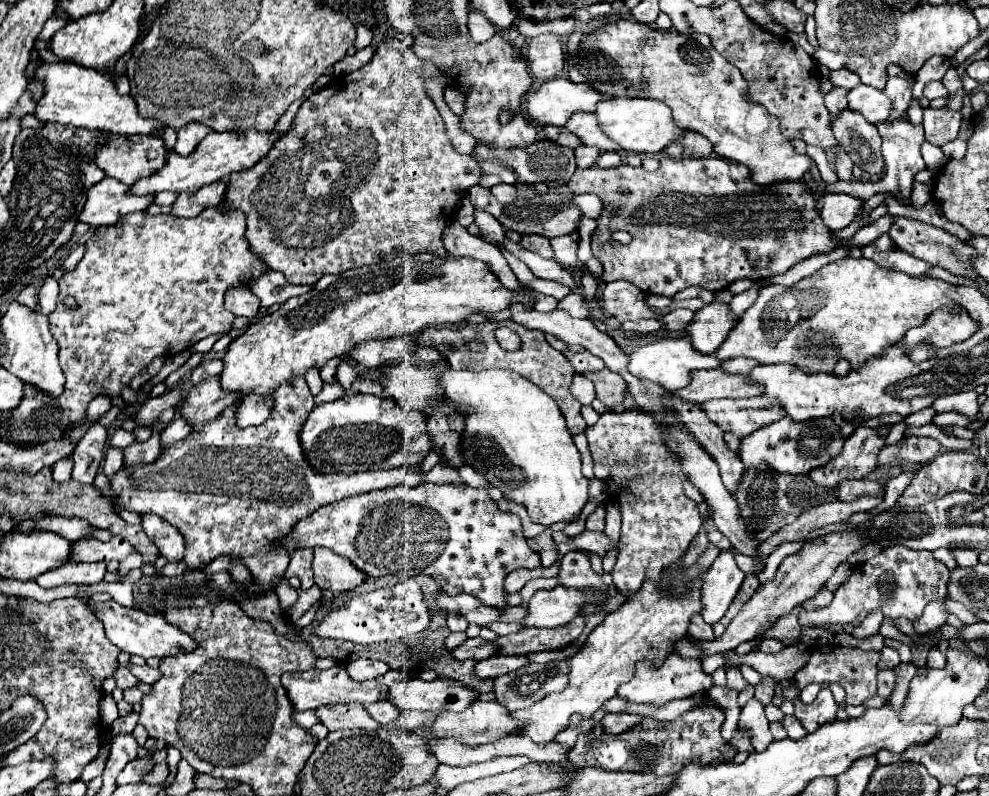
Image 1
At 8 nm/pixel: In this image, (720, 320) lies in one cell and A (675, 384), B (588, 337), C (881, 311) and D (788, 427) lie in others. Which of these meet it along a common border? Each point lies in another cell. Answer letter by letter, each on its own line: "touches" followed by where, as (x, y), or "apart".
A: touches (697, 348)
B: apart
C: touches (726, 337)
D: apart

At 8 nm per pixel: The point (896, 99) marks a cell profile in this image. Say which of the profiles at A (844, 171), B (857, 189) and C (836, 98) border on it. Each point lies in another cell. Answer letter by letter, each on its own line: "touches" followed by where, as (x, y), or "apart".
A: apart
B: touches (892, 122)
C: apart

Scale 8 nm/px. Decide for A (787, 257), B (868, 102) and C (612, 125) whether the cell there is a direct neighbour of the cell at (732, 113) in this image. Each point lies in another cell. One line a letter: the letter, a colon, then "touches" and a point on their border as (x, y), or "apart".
A: touches (751, 174)
B: apart
C: touches (655, 99)

